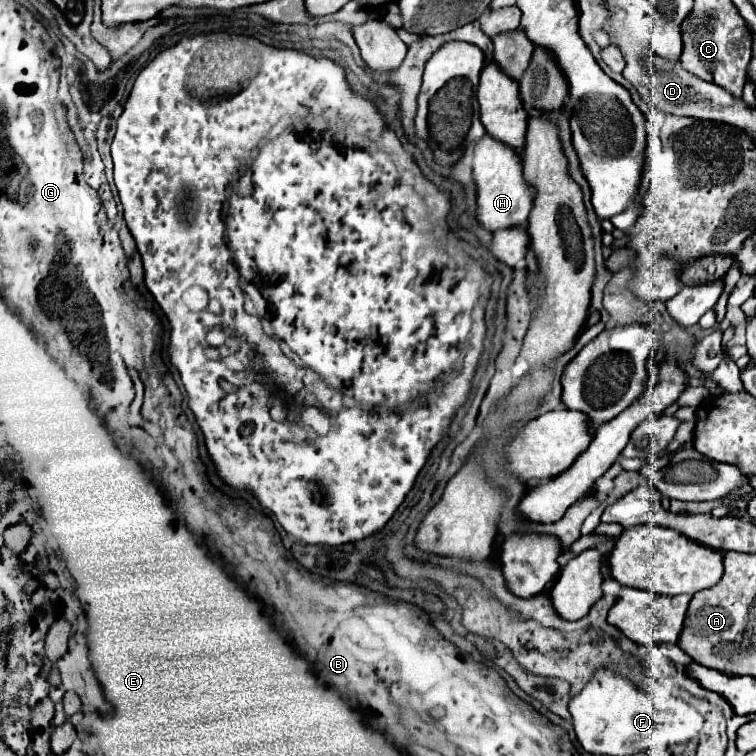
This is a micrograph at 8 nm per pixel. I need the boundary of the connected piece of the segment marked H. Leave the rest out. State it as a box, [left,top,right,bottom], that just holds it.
[473,134,535,232]

